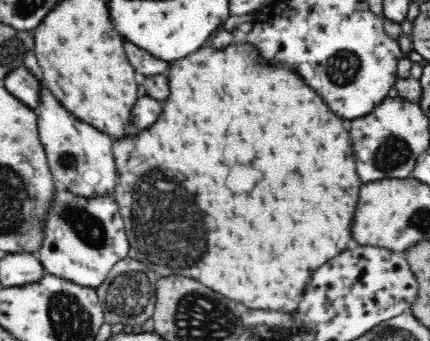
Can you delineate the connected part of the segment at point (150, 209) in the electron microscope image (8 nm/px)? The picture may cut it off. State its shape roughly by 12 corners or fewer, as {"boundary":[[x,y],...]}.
{"boundary":[[241,37],[113,143],[135,259],[292,314],[349,131]]}

